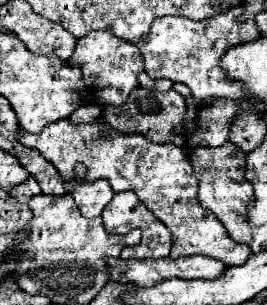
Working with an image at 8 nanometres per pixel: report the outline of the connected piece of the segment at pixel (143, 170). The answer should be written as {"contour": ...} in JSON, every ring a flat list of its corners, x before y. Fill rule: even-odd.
{"contour":[[69,119,49,123,41,135,31,135,19,131,17,139,41,151,41,155,51,161,63,179,75,177,75,163,81,161,87,167,85,181,109,179,115,193,133,191,141,203,171,231,173,247,171,259,183,255,205,255,223,261,227,267,241,265,249,259,251,247,245,243,235,243,229,233,219,223,219,219,197,203,197,177,189,165,187,153,171,143,159,145,149,143,143,135,121,135,115,129,101,133,97,125,71,125]]}

